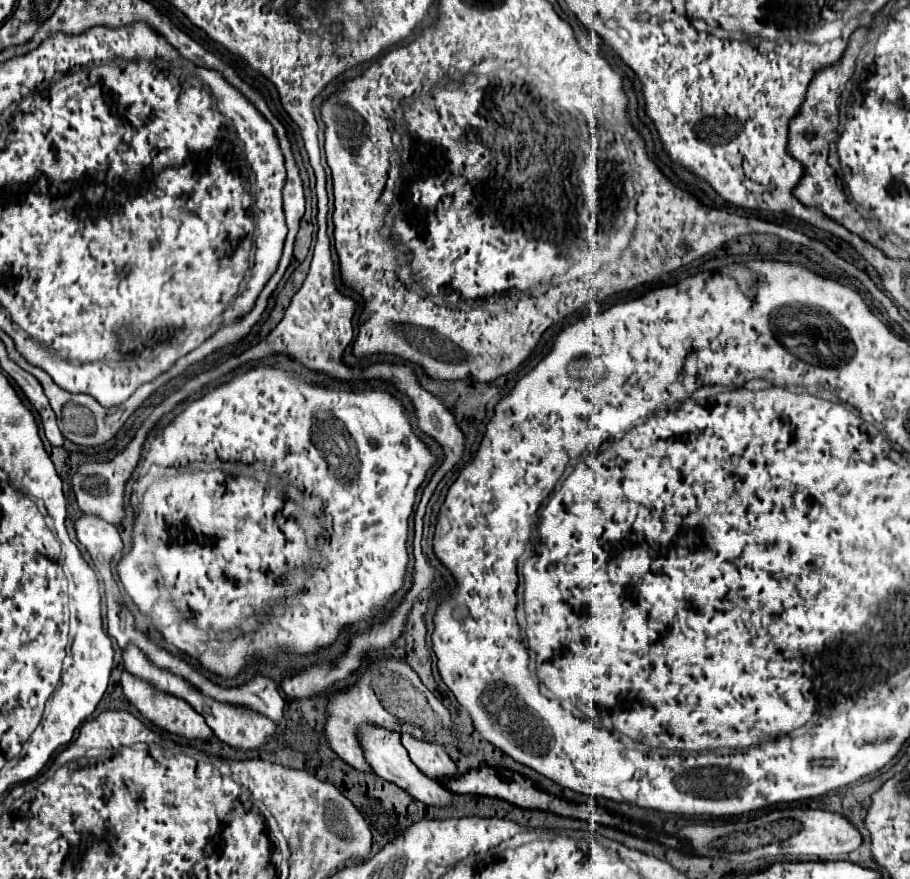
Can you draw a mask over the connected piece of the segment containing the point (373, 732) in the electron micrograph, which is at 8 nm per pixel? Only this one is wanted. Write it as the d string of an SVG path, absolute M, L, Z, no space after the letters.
M363 723L363 727L359 727L359 741L363 743L363 753L365 753L367 765L371 765L371 769L379 777L399 785L401 789L405 789L409 795L413 795L415 799L419 799L425 805L447 805L451 801L451 793L445 787L441 787L435 779L427 779L427 775L423 775L413 765L413 761L409 759L405 747L399 741L399 733L387 731L383 727L375 727L371 723Z

